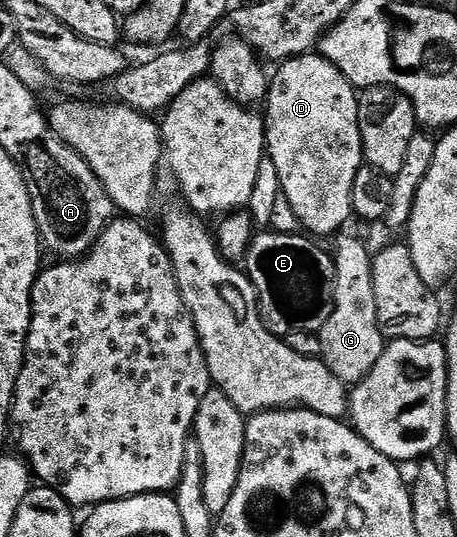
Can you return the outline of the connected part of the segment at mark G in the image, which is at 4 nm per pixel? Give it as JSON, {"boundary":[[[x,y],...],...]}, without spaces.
{"boundary":[[[359,238],[338,239],[339,247],[333,250],[335,259],[335,307],[325,324],[325,328],[318,333],[322,361],[345,384],[358,384],[363,377],[377,364],[377,360],[383,355],[385,339],[383,331],[379,329],[377,320],[377,300],[373,296],[373,272],[371,271],[372,251],[367,251],[367,246]]]}

